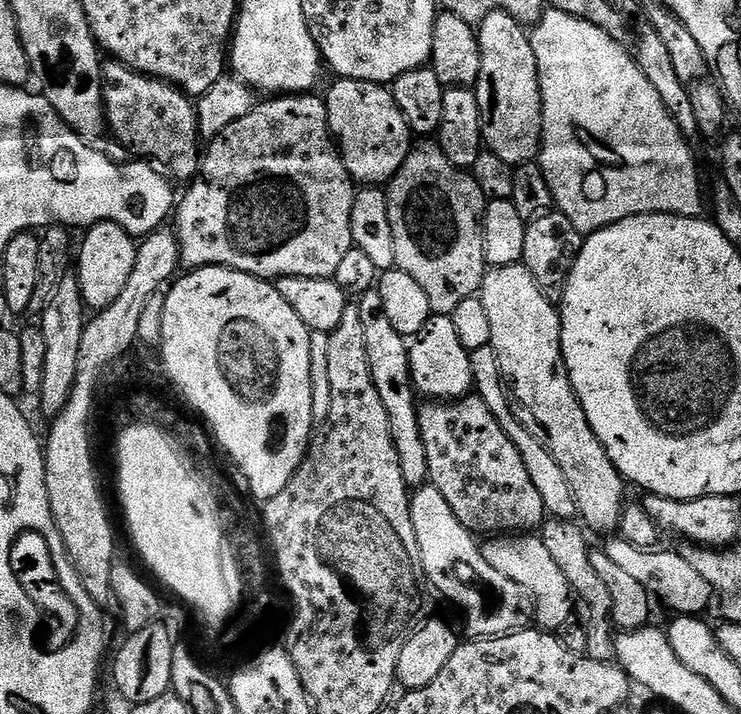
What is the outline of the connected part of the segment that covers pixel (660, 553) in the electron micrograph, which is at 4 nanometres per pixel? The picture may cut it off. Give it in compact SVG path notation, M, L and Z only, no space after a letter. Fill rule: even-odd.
M608 538L605 544L602 544L602 550L608 555L618 567L628 575L632 576L641 586L648 591L648 595L660 600L669 608L669 613L679 614L681 616L694 616L703 613L703 608L708 603L713 603L714 593L710 582L686 562L686 558L679 551L664 552L665 550L649 550L630 546L630 542L619 538Z

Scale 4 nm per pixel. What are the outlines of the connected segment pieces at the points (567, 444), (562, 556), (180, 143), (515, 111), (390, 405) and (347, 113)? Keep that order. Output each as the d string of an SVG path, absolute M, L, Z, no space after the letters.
M522 262L485 271L478 295L482 306L486 306L486 314L490 318L490 334L492 335L490 347L496 352L500 375L510 393L510 403L518 422L522 422L522 426L526 426L526 430L530 430L530 434L538 438L540 448L548 451L552 455L553 462L560 467L558 472L563 483L568 484L570 494L574 494L579 519L589 529L592 527L596 532L615 533L620 527L620 511L626 503L626 497L624 497L626 481L614 466L614 462L610 462L602 442L598 442L582 410L580 399L576 397L576 392L572 389L562 354L560 313L557 305L551 304L546 294L538 290L538 282L534 282L530 270Z
M552 518L543 525L542 539L546 546L546 551L550 553L550 558L562 570L566 582L572 587L574 597L574 616L584 627L584 648L583 651L591 660L597 660L603 664L616 660L616 650L614 641L614 625L612 623L612 599L606 590L602 578L590 566L588 553L590 545L584 537L585 529L579 523L568 518Z
M108 62L102 71L104 114L110 132L136 155L133 157L155 162L173 181L195 180L202 168L202 141L196 130L195 103L176 85L133 72L125 64Z
M492 12L478 25L482 70L476 80L474 91L478 98L478 110L482 110L480 138L483 147L498 154L502 162L519 166L531 164L539 157L544 143L544 103L540 93L538 62L534 58L534 46L529 29L512 17L509 12Z
M379 290L363 293L359 297L358 307L362 314L362 326L366 333L366 358L370 358L370 374L374 378L374 390L378 390L378 398L382 398L382 406L386 406L386 418L390 418L390 438L394 440L394 450L398 452L398 467L402 470L402 478L409 489L423 488L429 483L428 463L426 462L426 446L422 443L422 430L418 426L418 393L412 382L409 341L394 326L390 326L390 318L386 318L386 310L382 310L382 294Z
M337 79L335 83L336 85L329 90L328 96L326 95L328 125L332 131L332 138L336 141L336 147L340 150L340 157L346 170L352 175L357 185L387 185L392 175L402 166L402 162L406 162L408 149L414 140L412 133L408 130L408 123L402 110L398 110L394 102L391 87L361 80Z

